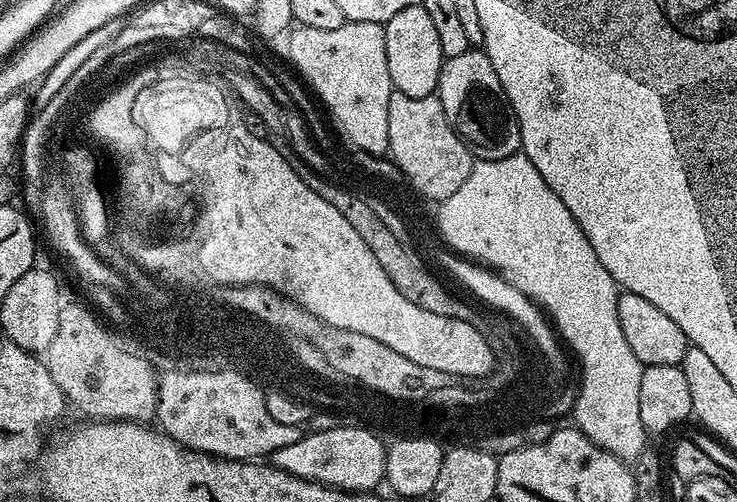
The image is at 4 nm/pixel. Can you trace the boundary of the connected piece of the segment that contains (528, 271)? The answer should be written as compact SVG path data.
M523 154L497 160L476 160L470 170L470 178L466 178L466 182L462 182L462 186L458 186L458 190L454 190L454 194L450 194L450 198L439 202L436 226L443 243L452 252L465 258L471 258L473 261L503 274L513 284L523 289L547 313L555 331L568 344L575 359L576 356L580 359L580 392L578 388L574 396L574 403L570 408L571 419L576 419L573 420L575 427L590 437L598 447L614 454L619 460L635 461L650 440L649 433L645 432L642 426L642 414L638 414L638 390L642 390L642 374L645 365L640 364L638 358L634 358L634 350L630 350L626 337L622 335L622 326L618 326L618 285L614 282L614 278L610 278L610 270L606 270L606 266L602 266L602 262L598 262L598 254L594 254L594 246L590 246L586 234L582 234L582 226L578 226L578 222L574 222L574 214L570 214L570 210L566 210L562 198L558 198L558 194L554 194L554 190L550 190L550 186L546 186L546 178L542 178L542 174L538 174L538 170L534 170L534 162L530 162L530 158L526 158Z

